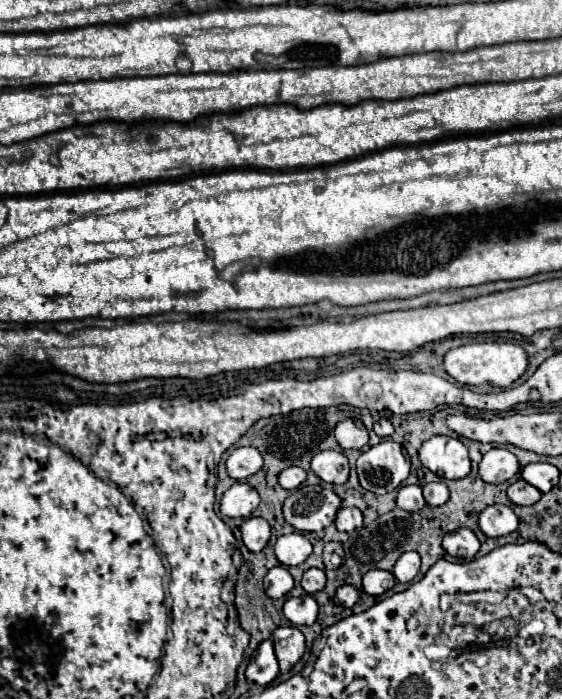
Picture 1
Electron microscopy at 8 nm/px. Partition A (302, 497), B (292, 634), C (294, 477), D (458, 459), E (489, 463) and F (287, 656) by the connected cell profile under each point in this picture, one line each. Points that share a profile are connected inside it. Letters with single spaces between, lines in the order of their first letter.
A
B F
C
D
E

